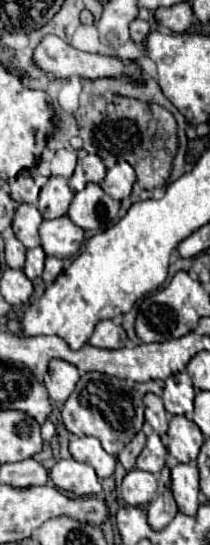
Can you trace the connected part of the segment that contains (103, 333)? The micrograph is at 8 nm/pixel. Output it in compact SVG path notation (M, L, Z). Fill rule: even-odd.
M101 320L95 326L93 336L89 338L89 344L97 346L97 348L107 348L107 350L117 350L119 346L127 344L127 334L123 330L123 326L117 326L113 320ZM123 334L123 340L121 340Z

